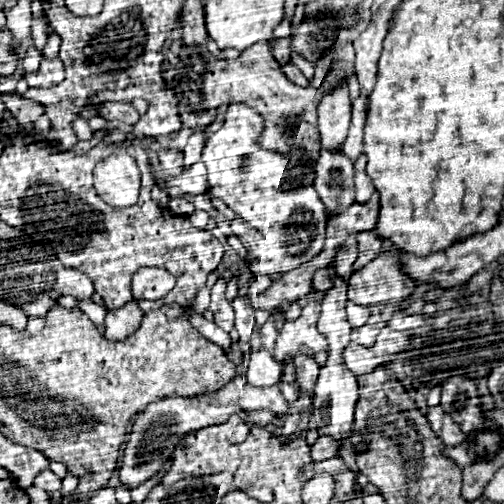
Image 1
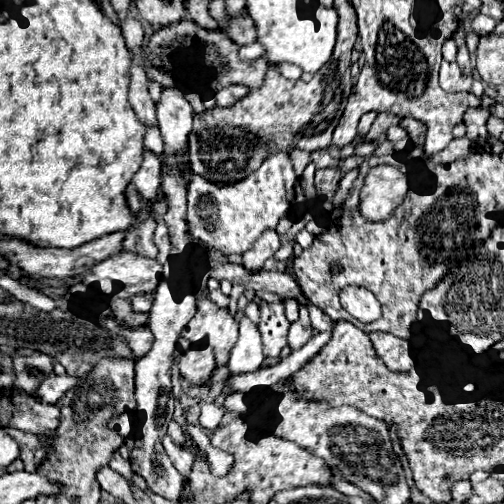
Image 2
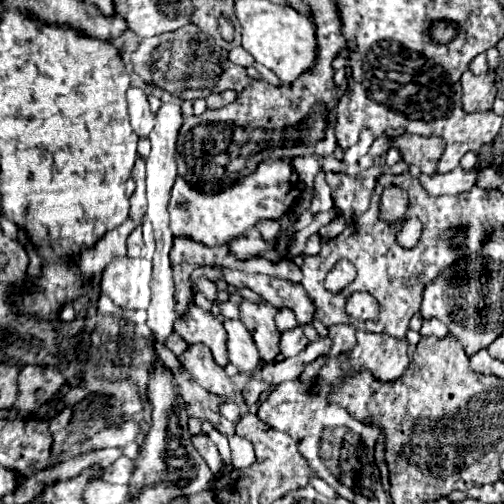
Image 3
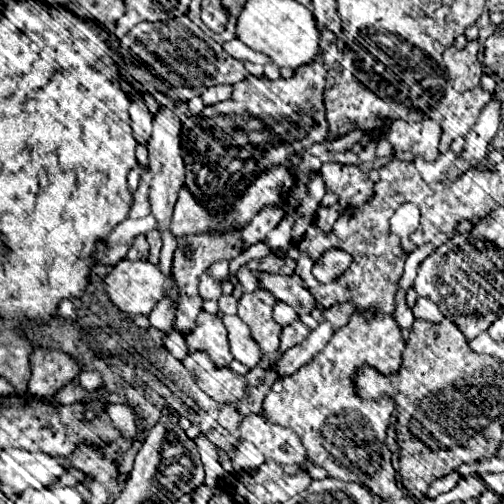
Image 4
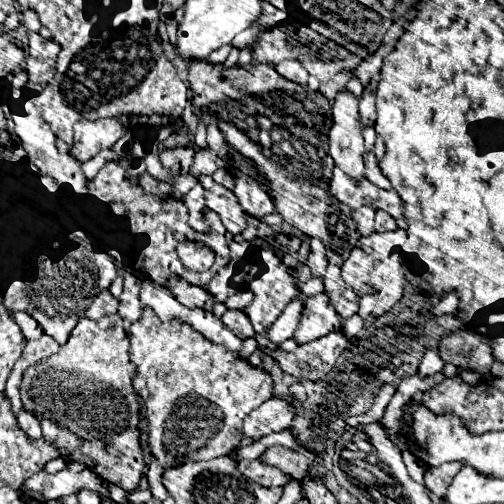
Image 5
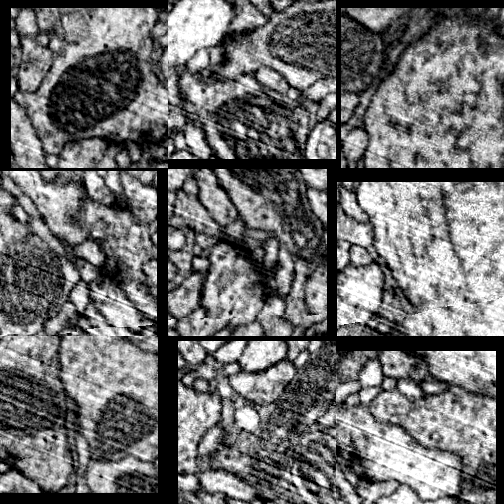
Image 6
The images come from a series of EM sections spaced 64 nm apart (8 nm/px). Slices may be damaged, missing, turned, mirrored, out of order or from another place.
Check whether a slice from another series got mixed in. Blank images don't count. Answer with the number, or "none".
none

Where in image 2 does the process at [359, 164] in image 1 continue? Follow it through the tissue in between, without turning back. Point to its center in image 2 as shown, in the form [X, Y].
[148, 179]

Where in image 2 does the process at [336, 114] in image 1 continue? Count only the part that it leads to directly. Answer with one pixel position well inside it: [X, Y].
[175, 113]

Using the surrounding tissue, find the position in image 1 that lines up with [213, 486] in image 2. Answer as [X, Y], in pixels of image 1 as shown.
[266, 495]

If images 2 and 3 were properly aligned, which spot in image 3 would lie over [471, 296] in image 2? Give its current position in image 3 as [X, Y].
[478, 289]

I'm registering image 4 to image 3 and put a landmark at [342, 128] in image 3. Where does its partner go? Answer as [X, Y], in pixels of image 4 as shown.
[335, 115]

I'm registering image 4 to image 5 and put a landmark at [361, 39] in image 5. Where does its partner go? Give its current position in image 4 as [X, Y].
[146, 70]

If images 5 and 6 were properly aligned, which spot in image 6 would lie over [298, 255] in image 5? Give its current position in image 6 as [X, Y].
[265, 270]

